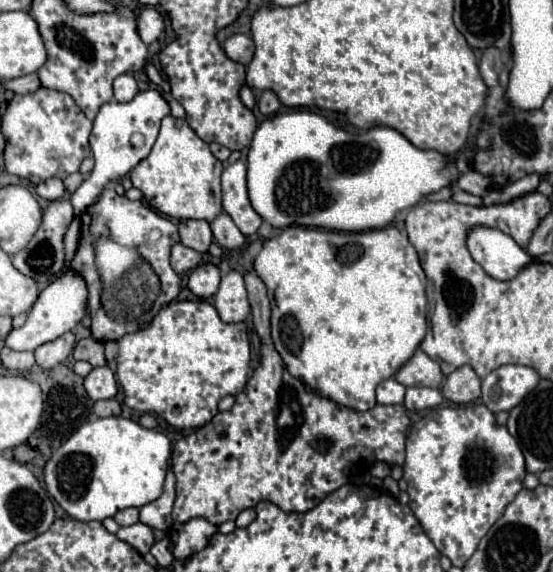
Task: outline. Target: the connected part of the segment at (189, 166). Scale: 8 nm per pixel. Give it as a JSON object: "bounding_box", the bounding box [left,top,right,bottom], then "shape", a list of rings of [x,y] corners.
{"bounding_box":[129,115,223,221],"shape":[[[167,115],[161,123],[159,137],[157,137],[149,157],[145,157],[131,171],[129,177],[133,181],[133,187],[137,187],[143,193],[147,205],[157,209],[159,213],[163,213],[167,217],[173,217],[173,219],[213,221],[221,213],[221,173],[223,173],[223,163],[213,157],[213,153],[209,151],[209,145],[195,135],[195,131],[187,125],[187,121],[177,119],[173,115]]]}

